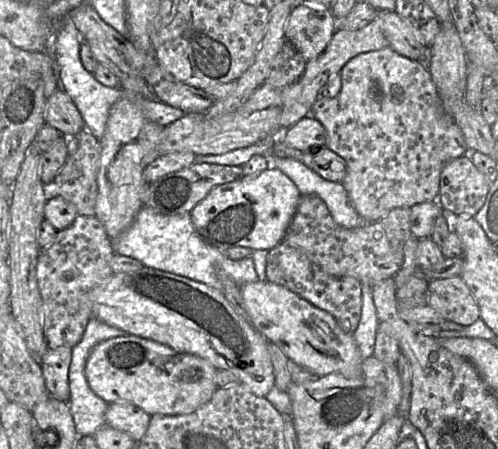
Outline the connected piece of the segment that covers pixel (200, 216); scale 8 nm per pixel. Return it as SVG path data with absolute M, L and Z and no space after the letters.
M270 166L257 175L242 175L238 179L214 187L191 211L193 226L202 241L221 252L232 247L267 250L282 242L297 210L301 194L293 181L282 171Z

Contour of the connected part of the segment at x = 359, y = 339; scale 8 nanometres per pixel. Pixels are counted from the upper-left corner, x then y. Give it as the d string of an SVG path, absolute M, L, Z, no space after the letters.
M361 281L362 310L359 324L352 336L363 359L373 356L376 332L380 323L369 284Z

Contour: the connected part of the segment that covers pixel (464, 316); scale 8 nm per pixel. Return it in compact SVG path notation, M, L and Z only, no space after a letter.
M461 276L430 281L427 304L446 321L462 326L480 318L478 304Z

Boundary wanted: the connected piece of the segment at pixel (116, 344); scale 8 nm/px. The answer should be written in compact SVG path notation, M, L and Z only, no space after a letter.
M125 335L97 344L87 359L85 376L91 390L107 403L125 403L136 406L148 413L162 415L184 415L194 412L207 403L216 389L214 378L218 370L206 359L177 352L174 349L134 335Z

